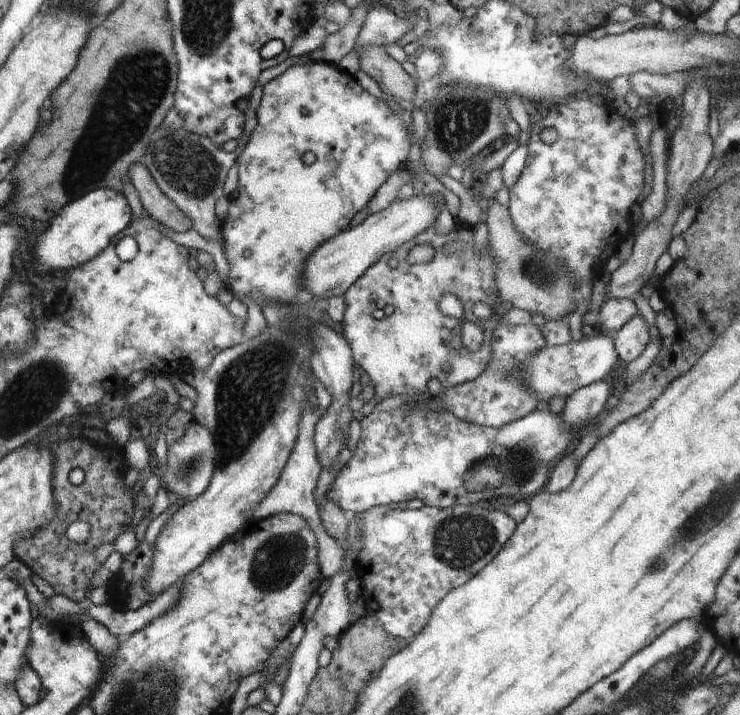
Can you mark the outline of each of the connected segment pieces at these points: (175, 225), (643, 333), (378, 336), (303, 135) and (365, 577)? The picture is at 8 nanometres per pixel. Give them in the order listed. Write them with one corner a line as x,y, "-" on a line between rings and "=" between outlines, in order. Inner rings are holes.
138,163
136,166
132,166
128,170
129,182
134,185
136,192
142,202
142,206
145,208
147,214
156,222
159,222
163,226
168,226
172,228
175,232
187,232
192,228
192,223
188,216
186,216
179,208
172,202
161,190
158,188
156,181
152,178
150,172
147,168
=
641,315
630,318
619,331
614,333
616,354
622,362
636,360
651,340
649,326
=
432,224
432,226
428,226
424,232
420,232
416,238
412,238
412,240
406,241
402,246
398,247
396,250
392,252
388,252
388,254
384,254
384,256
381,256
377,261
372,264
372,266
364,272
362,276
352,286
344,293
344,302
346,305
346,309
344,312
343,317
343,326
342,326
342,333
344,335
344,338
348,341
348,346
350,346
350,350
352,353
352,358
354,359
354,362
358,364
358,366
361,366
361,368
370,376
370,383
372,383
372,386
374,386
374,392
376,395
384,398
390,398
391,396
397,396
397,395
404,395
404,394
422,394
428,393
428,382
432,380
433,378
436,378
436,380
440,381
440,384
444,388
452,388
453,386
458,386
459,384
464,384
464,382
470,382
473,380
476,380
482,372
484,372
484,368
486,368
486,364
490,362
490,357
492,356
492,340
491,340
491,347
488,346
490,342
490,330
492,328
496,328
500,322
503,321
503,318
501,317
501,310
500,307
501,301
500,296
498,296
498,290
496,290
496,278
494,278
494,272
496,272
496,260
494,260
494,254
492,254
492,248
490,248
490,244
488,244
488,240
486,241
485,248
483,250
479,250
479,248
476,248
476,244
474,243
474,234
472,234
472,228
470,226
459,226
454,228
451,232
449,232
446,235
438,234
436,231
435,224
-
452,242
464,242
464,244
467,244
459,251
452,252
451,255
446,256
444,254
444,248
448,246
448,244
452,244
-
422,244
430,244
434,250
434,255
432,259
428,262
422,262
419,264
409,264
407,262
407,256
410,253
410,250
414,248
416,245
422,245
-
392,258
395,258
398,260
398,266
397,268
390,268
388,266
388,261
392,260
-
445,294
452,294
460,300
460,302
463,305
463,310
466,310
466,312
470,312
470,308
473,308
473,306
477,302
483,302
487,304
492,312
493,316
491,318
483,319
488,320
488,322
484,322
488,328
486,328
486,332
484,332
484,342
482,342
482,346
476,350
476,352
470,352
468,348
464,348
462,341
461,341
461,322
462,318
456,318
449,315
444,315
440,308
438,307
438,304
440,304
440,298
442,298
-
444,365
447,365
449,367
449,370
444,370
=
323,60
309,61
306,64
293,65
279,76
270,80
263,86
260,105
256,110
256,128
250,135
243,152
236,158
238,165
238,185
234,202
229,202
230,207
227,218
222,221
222,236
224,236
225,257
228,261
230,271
228,272
228,288
238,294
240,298
252,298
256,304
262,307
264,302
280,302
280,304
294,305
304,295
304,262
314,252
314,248
324,244
326,240
334,238
343,230
348,229
350,220
370,202
376,191
408,161
410,150
410,138
408,137
407,126
402,117
390,109
388,104
380,98
368,93
356,81
354,76
344,72
339,66
331,65
-
304,154
314,154
316,160
312,164
304,164
=
455,504
442,509
426,505
420,509
382,506
372,507
359,515
362,548
353,567
362,581
361,603
367,606
367,611
376,615
388,634
409,642
422,632
432,610
450,590
476,576
500,552
517,525
507,512
483,509
477,504

